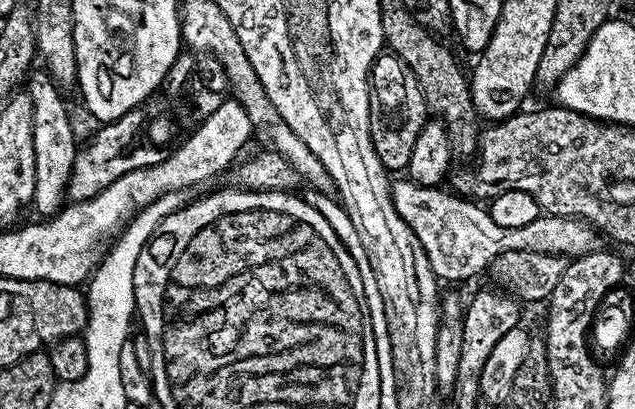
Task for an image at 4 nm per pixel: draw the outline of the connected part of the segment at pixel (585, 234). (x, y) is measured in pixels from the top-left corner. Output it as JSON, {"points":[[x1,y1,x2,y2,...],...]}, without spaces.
{"points":[[408,178,395,179,391,183,390,197,396,206,396,212,416,234,434,276,445,283,468,280,485,269,487,271,500,253,550,253,571,260,597,251,600,246,597,231,585,221,542,214,524,227,509,229,497,226,487,207,458,196,453,197,444,188,424,187]]}

